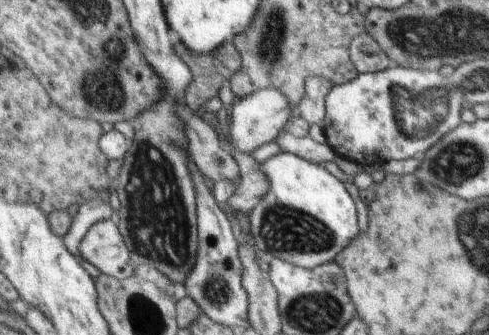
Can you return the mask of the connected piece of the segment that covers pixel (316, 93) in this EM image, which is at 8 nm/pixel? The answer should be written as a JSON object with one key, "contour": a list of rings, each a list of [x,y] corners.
{"contour":[[[310,77],[304,85],[306,91],[303,100],[297,105],[297,111],[309,125],[320,125],[324,116],[324,98],[334,83],[323,77]]]}

